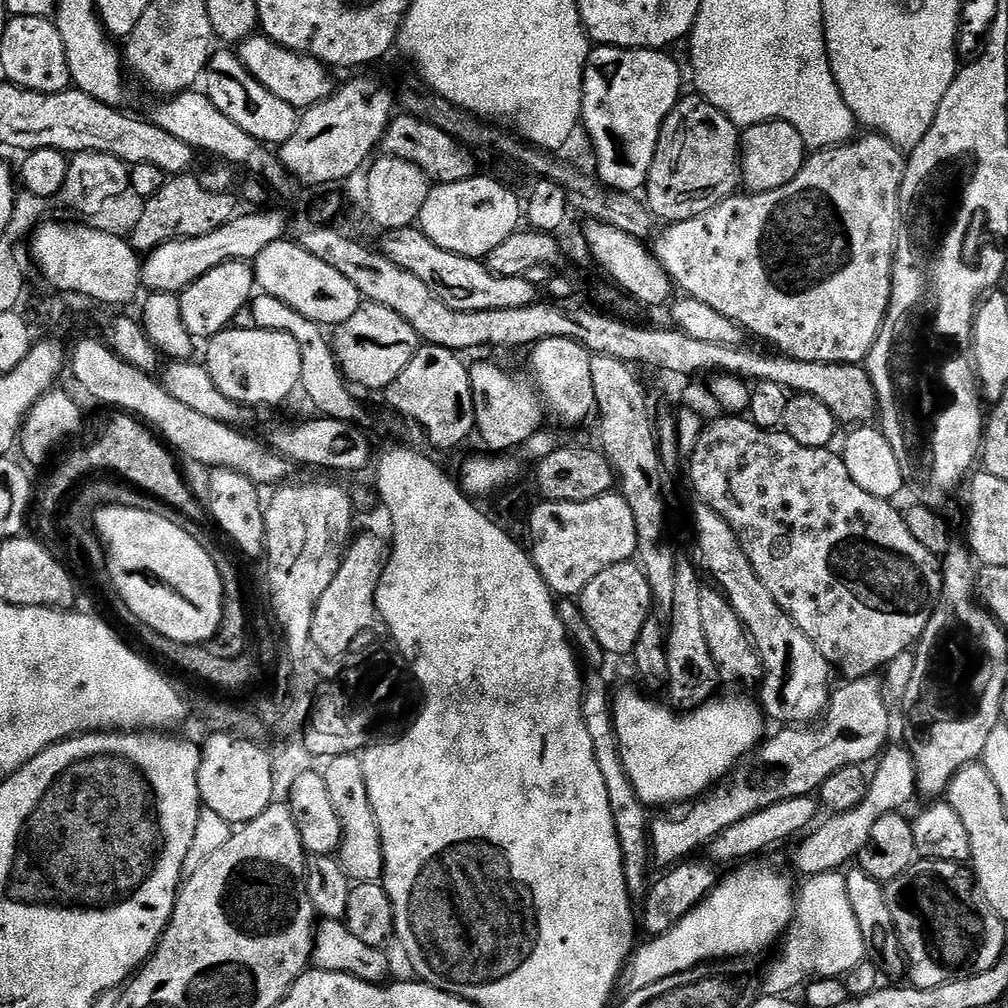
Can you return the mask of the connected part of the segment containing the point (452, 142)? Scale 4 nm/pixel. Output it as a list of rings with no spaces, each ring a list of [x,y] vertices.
[[[407,114],[393,115],[380,140],[379,151],[390,158],[402,158],[402,162],[414,162],[422,174],[426,174],[433,185],[466,182],[477,175],[473,149],[461,144],[455,136],[446,134],[429,120],[419,120]]]

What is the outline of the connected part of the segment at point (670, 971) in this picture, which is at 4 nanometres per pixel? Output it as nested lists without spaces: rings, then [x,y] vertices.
[[[744,862],[733,867],[728,877],[721,879],[707,898],[670,926],[661,936],[652,936],[649,944],[641,943],[629,956],[620,973],[619,991],[625,997],[654,986],[674,974],[701,968],[704,964],[732,962],[735,956],[756,956],[779,941],[796,919],[794,884],[784,872],[772,864]]]

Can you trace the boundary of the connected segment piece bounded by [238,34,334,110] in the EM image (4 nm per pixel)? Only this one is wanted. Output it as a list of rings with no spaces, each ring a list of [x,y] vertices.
[[[263,34],[247,36],[238,45],[238,55],[242,66],[246,66],[246,70],[250,70],[250,74],[258,78],[258,82],[262,82],[266,90],[270,90],[270,94],[282,98],[282,102],[294,106],[297,110],[314,106],[318,101],[330,98],[333,94],[333,73],[325,65],[312,56],[305,56],[302,52],[288,51],[280,44],[275,44],[269,36]]]

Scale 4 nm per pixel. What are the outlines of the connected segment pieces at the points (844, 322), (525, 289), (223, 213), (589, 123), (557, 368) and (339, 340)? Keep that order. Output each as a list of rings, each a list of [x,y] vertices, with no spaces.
[[[864,134],[859,138],[853,138],[847,144],[840,144],[837,148],[821,148],[813,151],[811,155],[805,159],[802,170],[798,174],[798,178],[794,178],[794,182],[786,182],[786,186],[778,186],[778,190],[770,190],[769,192],[758,192],[755,194],[737,194],[731,196],[728,200],[723,200],[718,206],[714,206],[710,210],[706,210],[706,214],[698,214],[689,220],[678,220],[667,225],[665,232],[657,231],[654,239],[651,241],[650,247],[653,256],[656,257],[661,266],[666,270],[666,274],[672,279],[673,285],[677,289],[680,288],[685,297],[692,297],[698,302],[704,302],[713,310],[718,310],[719,314],[725,315],[726,318],[739,324],[745,333],[753,332],[760,340],[765,340],[768,344],[773,344],[777,353],[783,354],[794,359],[801,360],[808,363],[824,363],[824,364],[853,364],[863,365],[867,361],[870,350],[874,346],[874,342],[880,333],[880,327],[884,324],[884,319],[888,313],[888,307],[892,301],[892,267],[896,261],[896,239],[900,235],[902,221],[900,218],[900,191],[902,190],[902,182],[904,181],[904,165],[906,163],[906,156],[902,149],[894,142],[890,142],[886,137],[879,134]]]
[[[419,227],[403,228],[381,235],[379,251],[384,253],[390,262],[402,266],[402,270],[410,270],[410,274],[418,274],[421,282],[426,282],[430,290],[450,310],[518,310],[518,306],[530,306],[537,303],[537,285],[531,284],[524,276],[502,278],[488,269],[484,260],[471,260],[458,254],[450,254],[450,250],[442,250],[442,246],[434,246],[430,238],[421,232]]]
[[[192,174],[165,179],[163,186],[153,196],[144,200],[141,218],[130,235],[132,247],[141,254],[147,254],[153,252],[159,244],[171,240],[202,238],[202,234],[218,230],[227,224],[237,211],[235,202],[224,195],[228,194],[205,188],[199,179],[195,180],[192,177]]]
[[[596,46],[589,51],[584,67],[584,111],[582,128],[592,139],[596,151],[595,175],[600,183],[619,192],[639,193],[647,185],[654,150],[658,146],[664,120],[682,98],[680,68],[676,60],[664,50],[654,48],[606,48]]]
[[[550,338],[531,349],[532,376],[540,387],[540,396],[548,408],[560,420],[568,424],[580,424],[593,415],[596,399],[594,386],[590,382],[590,362],[593,355],[578,342],[566,338]]]
[[[367,302],[361,303],[360,308],[354,310],[350,318],[346,318],[346,322],[335,325],[334,332],[336,332],[336,340],[334,336],[336,363],[340,365],[344,379],[353,385],[361,384],[362,387],[369,388],[370,391],[376,393],[390,386],[390,382],[394,382],[394,378],[398,378],[398,374],[406,370],[410,358],[414,358],[414,354],[422,347],[420,335],[414,330],[414,326],[410,326],[410,322],[406,322],[406,318],[394,314],[394,310],[389,310],[387,306]]]

